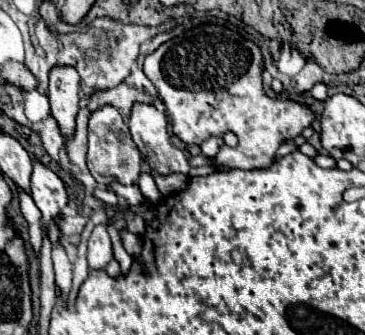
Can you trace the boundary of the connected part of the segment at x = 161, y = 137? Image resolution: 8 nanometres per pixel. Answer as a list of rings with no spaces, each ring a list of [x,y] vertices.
[[[134,105],[132,107],[132,117],[128,121],[130,127],[130,135],[132,141],[136,143],[136,147],[140,149],[142,157],[146,159],[146,163],[150,165],[150,171],[156,171],[160,175],[172,175],[172,173],[184,173],[188,176],[206,176],[215,171],[212,166],[190,167],[188,165],[188,157],[182,149],[176,149],[176,145],[170,139],[170,131],[168,131],[168,123],[166,117],[154,107],[154,105]]]

